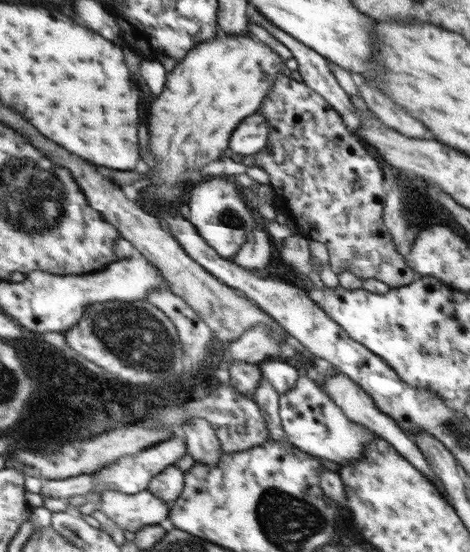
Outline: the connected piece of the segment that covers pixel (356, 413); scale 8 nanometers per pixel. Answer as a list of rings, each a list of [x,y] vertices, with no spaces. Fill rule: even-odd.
[[[338,372],[334,376],[325,376],[323,385],[325,385],[324,391],[329,394],[329,397],[332,398],[338,406],[341,406],[341,409],[344,410],[349,419],[353,420],[353,422],[363,424],[363,426],[375,432],[381,439],[388,441],[396,449],[401,449],[401,453],[403,453],[405,457],[409,457],[409,461],[413,461],[413,465],[417,465],[417,469],[425,469],[425,473],[429,473],[429,477],[435,477],[433,471],[431,471],[431,467],[427,465],[423,453],[421,453],[419,447],[413,443],[412,437],[399,427],[395,419],[389,417],[389,415],[385,415],[385,413],[375,405],[375,401],[371,399],[371,396],[358,383],[355,383],[344,373]]]

